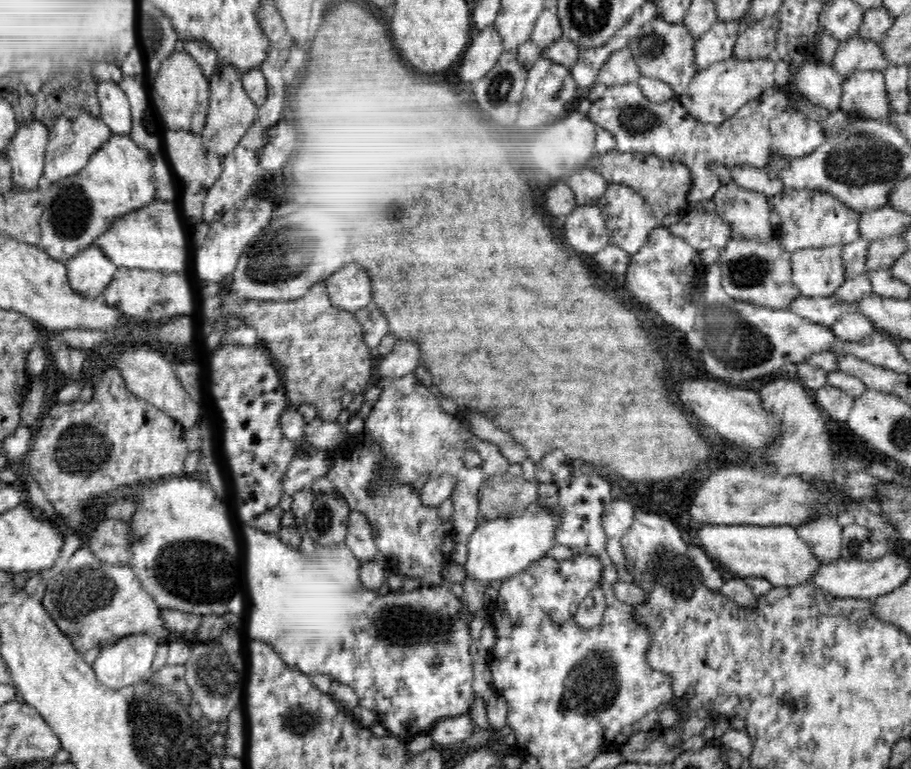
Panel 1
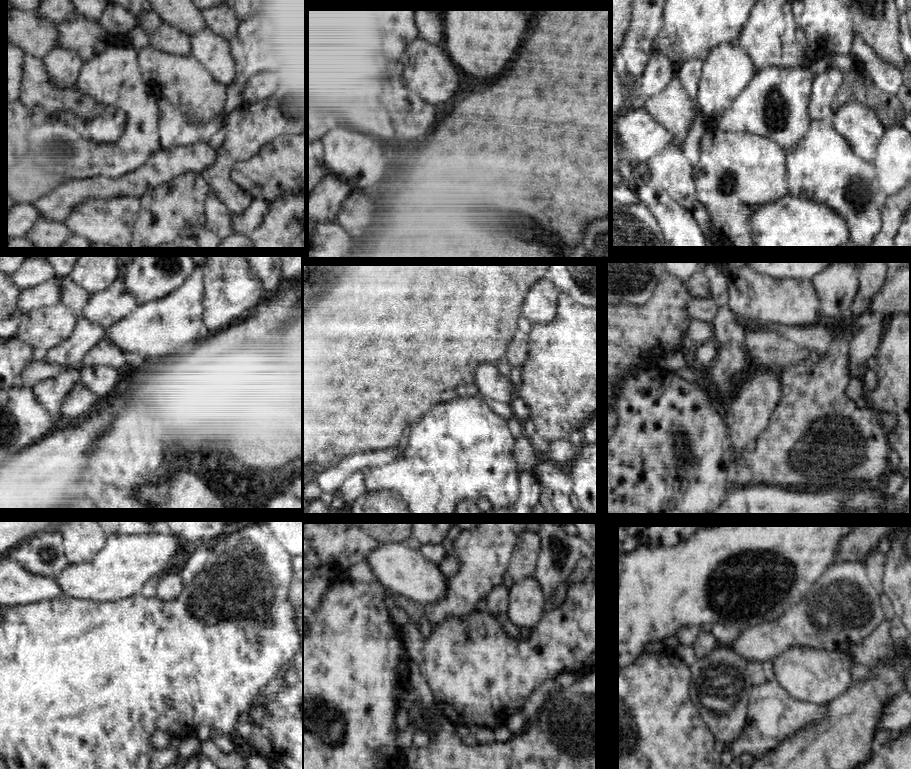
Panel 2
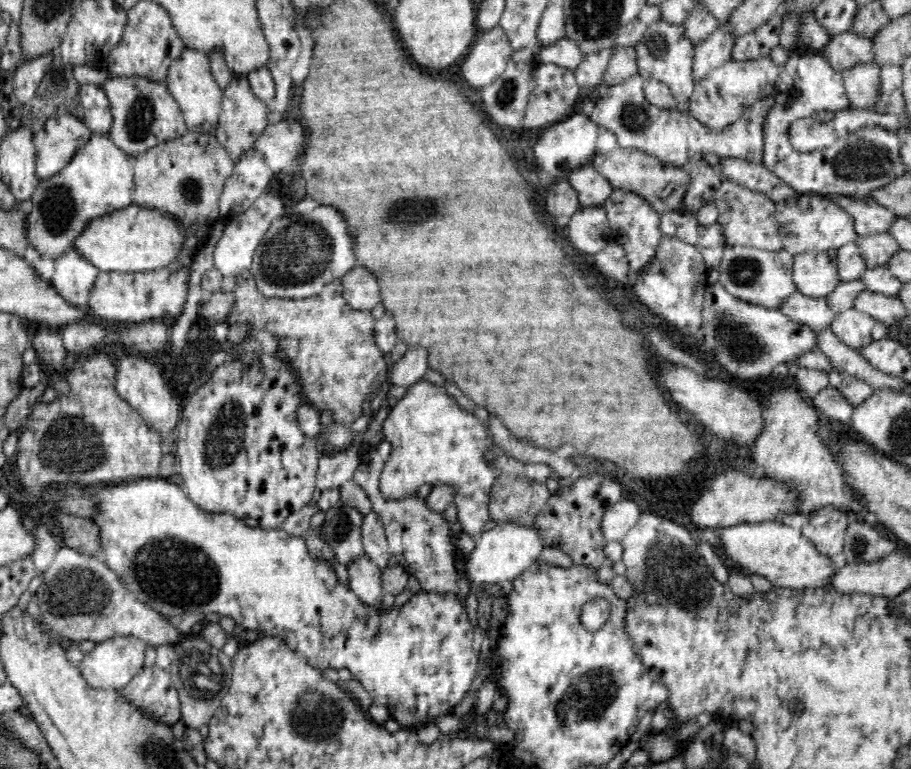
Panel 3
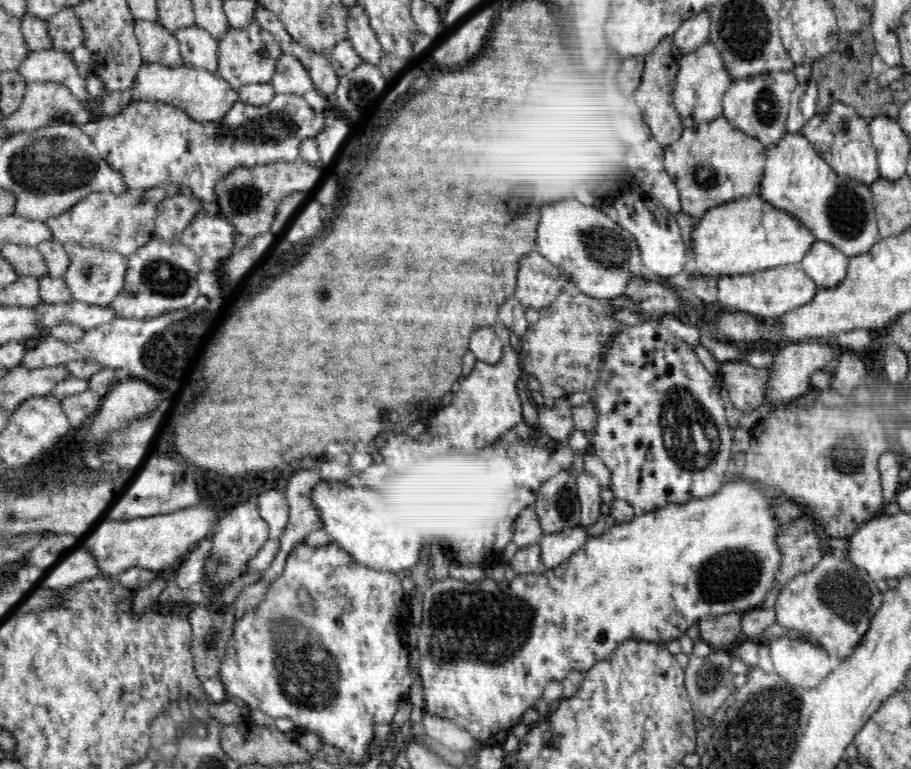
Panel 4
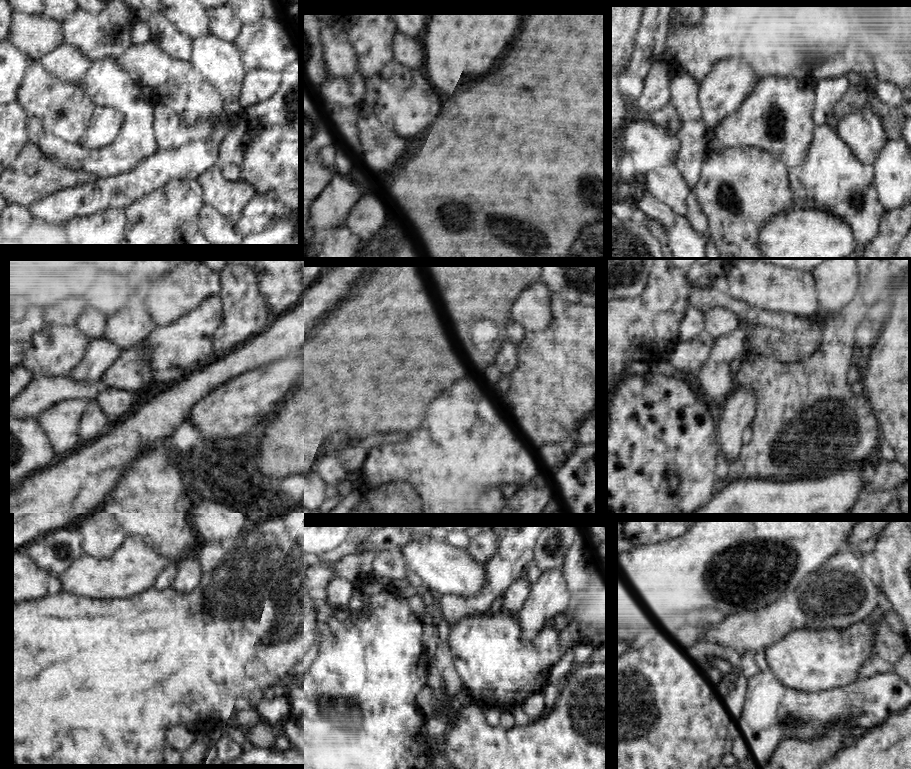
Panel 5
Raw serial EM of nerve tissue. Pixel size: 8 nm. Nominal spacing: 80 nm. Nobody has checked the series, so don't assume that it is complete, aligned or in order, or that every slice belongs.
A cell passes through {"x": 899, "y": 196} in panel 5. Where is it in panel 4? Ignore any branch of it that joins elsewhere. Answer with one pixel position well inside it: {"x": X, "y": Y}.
{"x": 893, "y": 148}

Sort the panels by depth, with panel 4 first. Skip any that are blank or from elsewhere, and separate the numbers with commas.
4, 1, 3, 2, 5

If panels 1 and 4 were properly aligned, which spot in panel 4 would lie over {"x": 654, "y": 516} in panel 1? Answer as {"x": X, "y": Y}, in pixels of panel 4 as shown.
{"x": 240, "y": 508}

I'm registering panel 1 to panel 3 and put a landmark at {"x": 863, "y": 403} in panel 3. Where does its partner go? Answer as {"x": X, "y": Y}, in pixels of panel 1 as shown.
{"x": 860, "y": 403}

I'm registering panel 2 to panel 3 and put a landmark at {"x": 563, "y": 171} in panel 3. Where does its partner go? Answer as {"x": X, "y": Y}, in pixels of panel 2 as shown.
{"x": 351, "y": 182}

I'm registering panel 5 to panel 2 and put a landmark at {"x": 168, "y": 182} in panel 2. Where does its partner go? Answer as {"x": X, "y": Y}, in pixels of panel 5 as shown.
{"x": 158, "y": 185}

